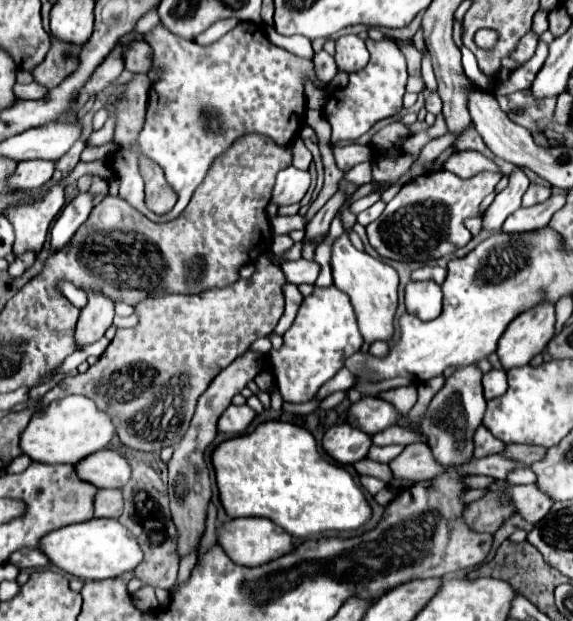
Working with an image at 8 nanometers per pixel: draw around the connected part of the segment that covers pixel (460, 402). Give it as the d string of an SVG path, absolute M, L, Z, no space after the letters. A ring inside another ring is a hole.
M478 365L458 367L444 383L444 387L434 395L428 405L428 411L420 423L422 437L428 439L434 457L442 465L458 465L472 457L474 429L482 423L486 411L486 399L482 395L482 371Z

